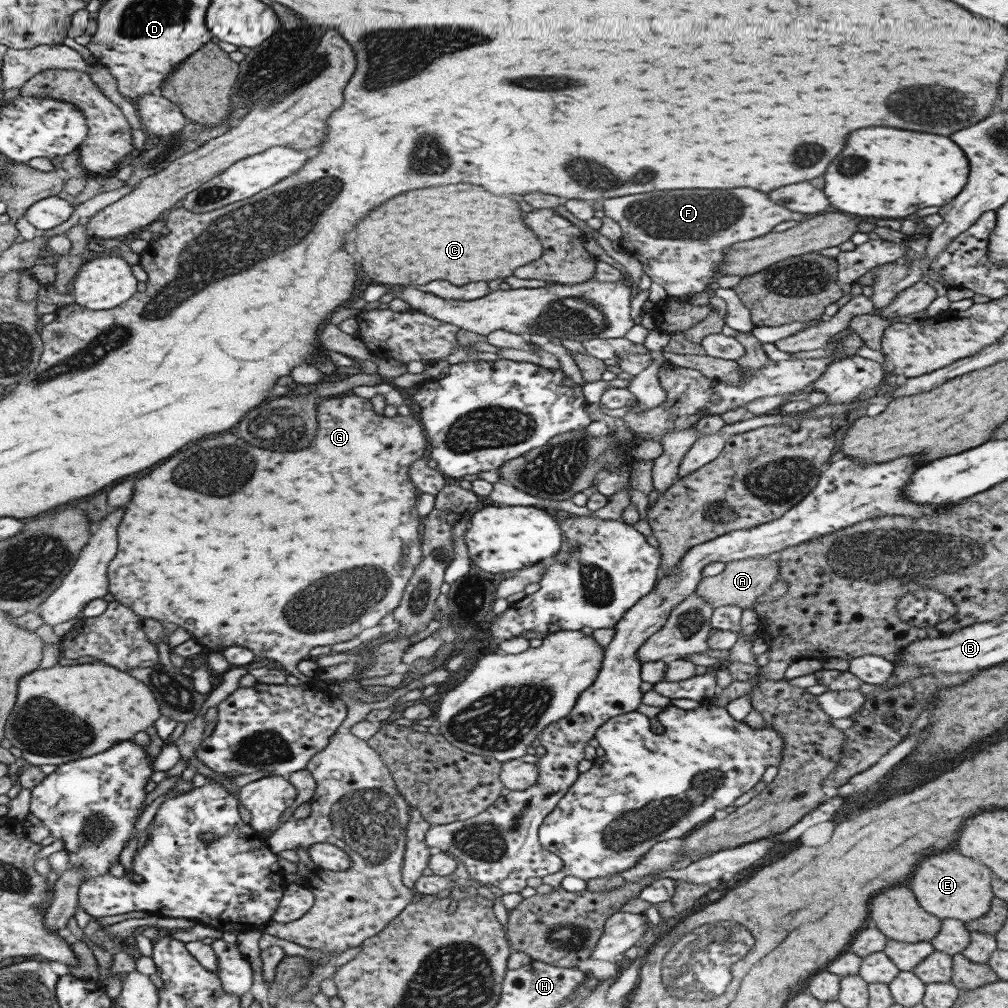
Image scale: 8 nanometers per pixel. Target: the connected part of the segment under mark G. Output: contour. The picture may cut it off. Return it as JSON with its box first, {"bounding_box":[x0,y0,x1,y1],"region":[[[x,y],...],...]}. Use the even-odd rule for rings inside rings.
{"bounding_box":[106,394,427,676],"region":[[[355,394],[331,396],[317,403],[315,407],[317,434],[311,448],[305,448],[293,454],[263,452],[261,448],[253,448],[245,444],[243,440],[233,438],[231,434],[221,434],[215,438],[197,440],[197,444],[187,444],[185,450],[179,450],[167,462],[151,470],[145,478],[137,480],[133,486],[131,500],[127,502],[121,522],[117,526],[117,554],[109,561],[106,568],[107,590],[109,594],[112,594],[114,602],[131,609],[131,612],[142,620],[153,618],[153,620],[169,622],[175,626],[179,626],[181,622],[181,628],[193,636],[193,640],[199,644],[200,648],[205,648],[209,652],[219,652],[227,646],[243,646],[250,650],[256,659],[270,658],[277,661],[295,676],[297,662],[307,658],[309,650],[317,646],[345,642],[352,636],[357,636],[361,630],[377,626],[385,614],[391,613],[399,605],[405,585],[414,568],[421,561],[420,517],[415,512],[417,490],[407,478],[409,476],[407,472],[415,459],[426,456],[427,442],[424,430],[415,416],[402,412],[387,418],[383,414],[375,414],[371,407],[369,400]]]}

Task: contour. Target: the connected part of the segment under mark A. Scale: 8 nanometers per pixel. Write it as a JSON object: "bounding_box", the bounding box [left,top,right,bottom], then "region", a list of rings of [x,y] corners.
{"bounding_box":[693,554,779,611],"region":[[[773,554],[768,556],[759,556],[759,558],[747,558],[745,560],[735,560],[725,563],[725,568],[717,576],[702,578],[693,596],[701,598],[713,609],[725,604],[739,606],[741,611],[751,609],[755,599],[769,589],[771,583],[779,575],[779,562]]]}

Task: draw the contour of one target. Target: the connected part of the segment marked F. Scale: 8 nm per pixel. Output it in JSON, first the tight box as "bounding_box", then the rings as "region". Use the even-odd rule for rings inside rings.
{"bounding_box":[599,188,805,299],"region":[[[731,188],[731,190],[673,190],[673,192],[647,192],[647,194],[631,194],[627,196],[617,196],[611,198],[602,198],[599,200],[599,204],[602,204],[602,211],[604,212],[605,217],[609,217],[611,220],[614,220],[620,226],[620,238],[619,243],[622,248],[622,251],[629,254],[631,258],[635,258],[641,263],[642,271],[645,273],[645,276],[649,276],[650,282],[655,282],[659,284],[666,294],[669,294],[671,297],[676,297],[679,299],[687,298],[687,295],[695,294],[696,292],[701,292],[707,289],[707,283],[718,275],[717,266],[723,264],[723,252],[735,243],[743,243],[747,240],[763,236],[771,232],[771,229],[779,222],[801,222],[805,216],[798,212],[791,212],[791,210],[775,204],[767,197],[767,193],[764,192],[755,192],[751,188]]]}

